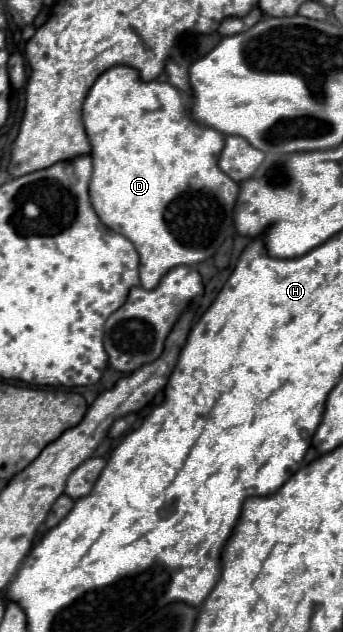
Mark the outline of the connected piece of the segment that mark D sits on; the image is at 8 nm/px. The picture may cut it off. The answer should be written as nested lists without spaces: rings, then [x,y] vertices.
[[[114,66],[110,70],[106,70],[90,88],[84,106],[82,106],[82,116],[84,116],[84,128],[92,146],[92,178],[90,178],[90,202],[92,208],[96,210],[98,218],[102,224],[106,224],[110,230],[126,236],[138,250],[140,254],[140,282],[142,288],[156,288],[158,280],[174,266],[190,266],[196,262],[204,262],[206,258],[210,258],[216,248],[224,242],[226,234],[232,230],[232,212],[234,212],[234,204],[238,198],[238,184],[234,180],[230,180],[220,168],[218,168],[218,156],[224,148],[224,134],[214,130],[214,128],[206,128],[202,124],[198,124],[196,120],[192,120],[190,116],[190,98],[180,92],[178,88],[174,88],[168,82],[142,82],[138,72],[134,68],[128,66]]]

